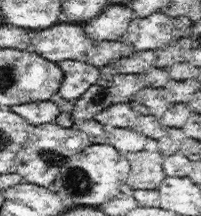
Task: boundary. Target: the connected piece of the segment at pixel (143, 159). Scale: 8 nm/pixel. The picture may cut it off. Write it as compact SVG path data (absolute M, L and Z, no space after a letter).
M138 151L138 153L128 153L129 165L132 165L132 171L129 171L128 180L133 189L157 189L165 178L163 170L163 161L158 151Z

